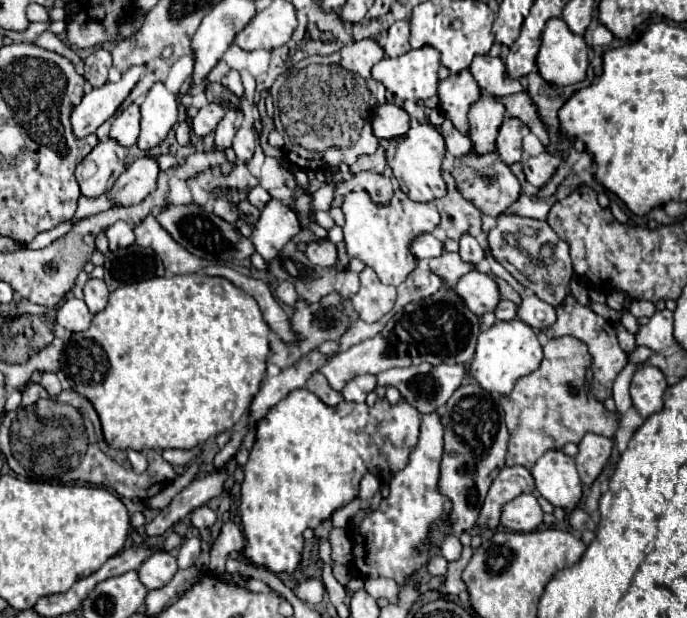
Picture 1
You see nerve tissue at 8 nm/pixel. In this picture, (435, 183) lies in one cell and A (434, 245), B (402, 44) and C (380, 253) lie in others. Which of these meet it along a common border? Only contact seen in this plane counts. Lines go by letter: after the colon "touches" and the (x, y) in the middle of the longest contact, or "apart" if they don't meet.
A: apart
B: apart
C: touches (411, 198)

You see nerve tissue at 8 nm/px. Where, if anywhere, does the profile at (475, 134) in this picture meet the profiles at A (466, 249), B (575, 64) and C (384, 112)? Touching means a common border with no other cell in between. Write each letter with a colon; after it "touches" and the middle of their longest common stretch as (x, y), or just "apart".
A: apart
B: apart
C: apart

